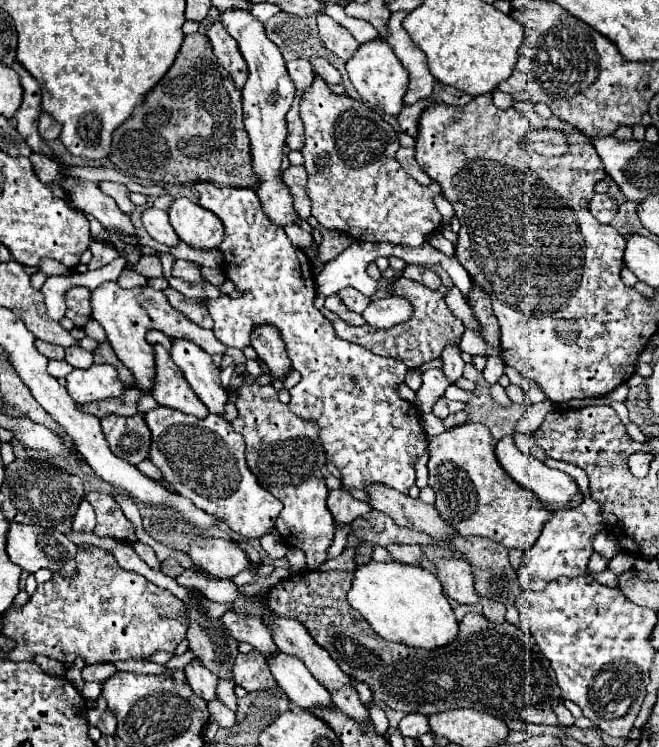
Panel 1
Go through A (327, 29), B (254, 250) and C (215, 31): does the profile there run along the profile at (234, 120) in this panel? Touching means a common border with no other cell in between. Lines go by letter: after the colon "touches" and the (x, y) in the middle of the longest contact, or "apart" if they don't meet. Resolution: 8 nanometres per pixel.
A: apart
B: touches (213, 182)
C: touches (220, 63)

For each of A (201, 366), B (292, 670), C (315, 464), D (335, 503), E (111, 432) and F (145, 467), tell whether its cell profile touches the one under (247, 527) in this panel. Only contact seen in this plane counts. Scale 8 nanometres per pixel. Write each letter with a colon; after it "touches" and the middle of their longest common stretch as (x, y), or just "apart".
A: touches (216, 414)
B: apart
C: touches (255, 475)
D: apart
E: touches (150, 433)
F: touches (157, 467)

